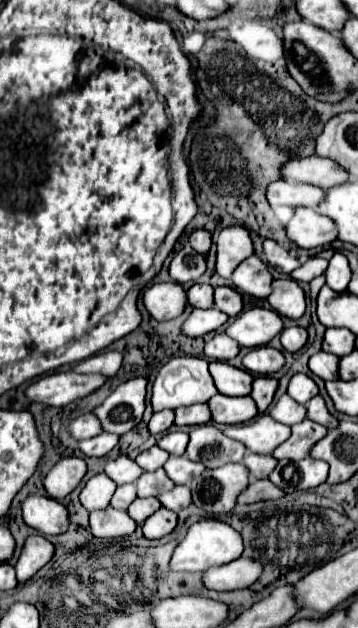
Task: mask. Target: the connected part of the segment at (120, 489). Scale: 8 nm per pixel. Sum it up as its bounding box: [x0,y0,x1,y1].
[111,484,137,510]

